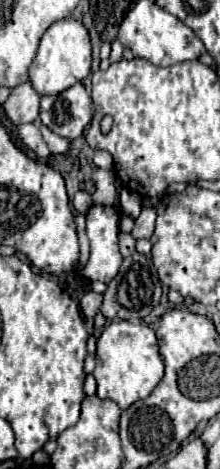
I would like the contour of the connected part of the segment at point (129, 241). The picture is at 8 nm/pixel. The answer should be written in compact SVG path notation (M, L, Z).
M120 232L119 247L122 256L125 258L130 256L135 251L136 240L130 233Z

